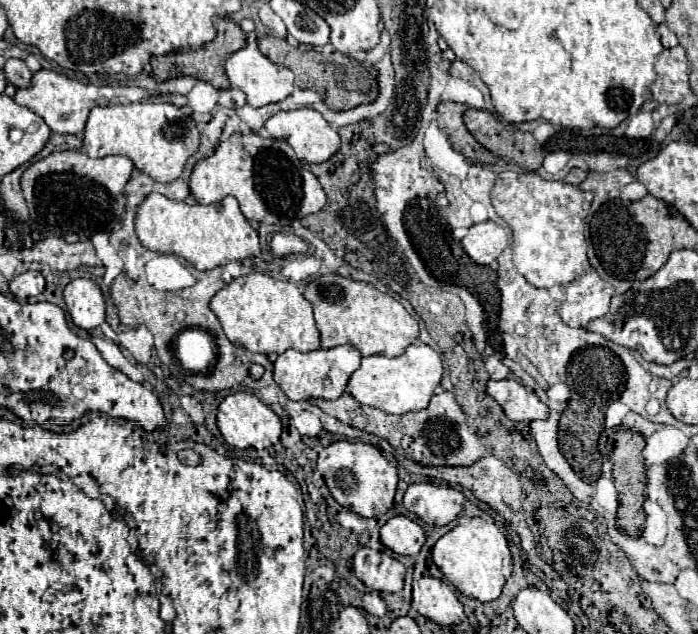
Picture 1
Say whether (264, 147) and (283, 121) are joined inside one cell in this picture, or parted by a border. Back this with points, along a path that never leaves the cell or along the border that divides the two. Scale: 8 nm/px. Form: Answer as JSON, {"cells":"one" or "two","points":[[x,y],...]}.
{"cells":"two","points":[[266,135],[285,140],[293,148],[299,160],[302,160],[305,164]]}

